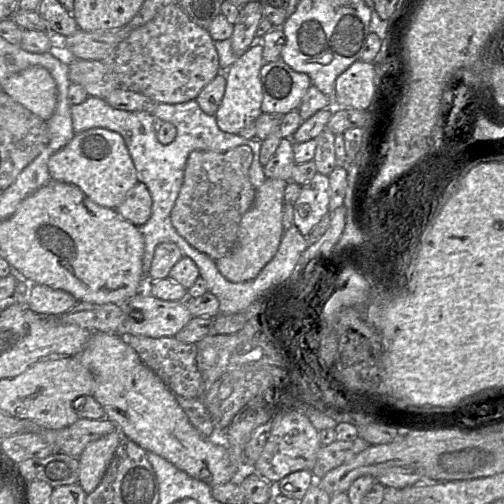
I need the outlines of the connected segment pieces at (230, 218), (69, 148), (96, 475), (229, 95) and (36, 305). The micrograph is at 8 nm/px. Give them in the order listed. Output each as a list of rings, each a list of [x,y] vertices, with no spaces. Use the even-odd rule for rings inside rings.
[[[245,145],[225,152],[194,150],[188,156],[171,222],[191,246],[214,261],[234,249],[242,217],[254,203],[256,189],[249,177],[252,162],[253,152]]]
[[[92,128],[78,134],[48,161],[50,178],[79,187],[94,203],[116,209],[139,182],[123,137],[117,132]]]
[[[113,431],[89,443],[79,457],[78,484],[88,495],[93,492],[103,476],[120,443],[122,435]]]
[[[256,37],[256,43],[252,44],[241,56],[238,56],[233,64],[225,72],[226,88],[222,102],[215,113],[218,127],[227,133],[239,134],[249,124],[256,122],[262,114],[262,86],[260,70],[263,66],[262,38]]]
[[[31,284],[27,307],[35,313],[61,315],[78,303],[70,293],[43,284]]]

